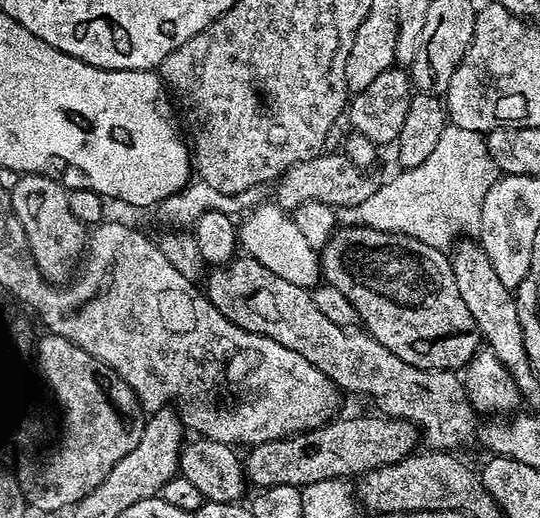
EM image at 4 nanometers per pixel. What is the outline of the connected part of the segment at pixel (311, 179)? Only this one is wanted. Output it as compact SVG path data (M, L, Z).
M323 154L300 162L296 166L292 166L286 173L280 177L276 184L276 204L278 207L285 210L293 210L299 208L301 204L307 204L309 200L312 202L320 202L321 204L329 204L335 209L344 207L356 207L360 202L364 202L364 198L372 198L372 194L377 190L379 181L373 180L369 176L365 167L354 164L348 159L345 154L338 154L338 156L329 156Z

